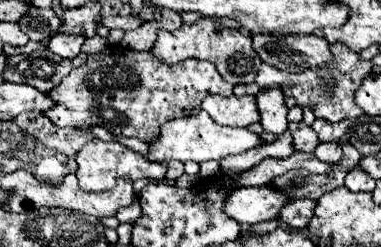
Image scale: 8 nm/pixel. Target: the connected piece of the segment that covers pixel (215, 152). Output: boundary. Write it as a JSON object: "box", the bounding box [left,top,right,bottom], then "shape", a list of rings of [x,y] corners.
{"box":[150,111,264,163],"shape":[[[200,111],[198,115],[190,115],[184,119],[174,119],[162,125],[162,133],[160,139],[156,143],[150,143],[150,161],[196,161],[196,163],[204,163],[204,161],[220,161],[226,159],[230,155],[240,155],[242,151],[254,149],[264,145],[264,141],[248,131],[248,129],[232,129],[232,127],[222,127],[218,123],[214,123],[210,119],[210,115],[206,115],[206,111]]]}

